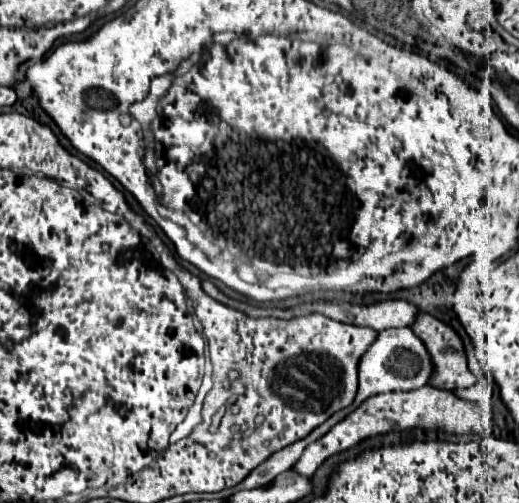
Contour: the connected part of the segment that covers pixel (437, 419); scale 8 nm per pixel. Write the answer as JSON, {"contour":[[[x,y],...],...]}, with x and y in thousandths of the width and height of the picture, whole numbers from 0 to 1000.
{"contour":[[[815,765],[796,777],[730,781],[723,789],[703,793],[703,801],[696,809],[688,809],[680,821],[672,821],[634,861],[626,861],[618,873],[603,877],[592,889],[592,897],[584,897],[580,913],[565,924],[565,936],[576,944],[588,944],[588,948],[599,948],[607,940],[607,932],[630,909],[688,885],[696,873],[707,873],[707,869],[719,869],[730,861],[746,861],[750,837],[757,837],[773,853],[815,849],[815,853],[854,853],[854,857],[873,857],[873,861],[923,861],[934,853],[927,825],[931,825],[931,813],[923,813],[919,805],[877,789],[869,777],[854,777],[854,773],[842,773],[830,765]]]}

